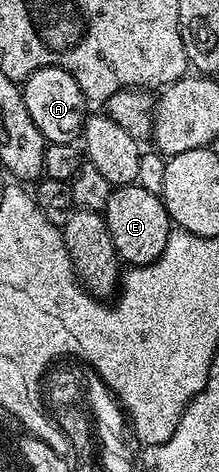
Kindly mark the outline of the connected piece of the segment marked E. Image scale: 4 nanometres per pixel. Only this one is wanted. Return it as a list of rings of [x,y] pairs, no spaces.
[[[138,182],[112,187],[105,219],[113,238],[115,255],[127,266],[152,264],[165,250],[173,230],[171,215],[165,210],[160,193],[145,190]]]

